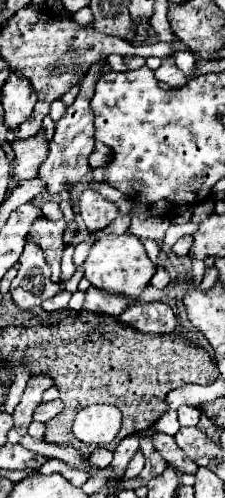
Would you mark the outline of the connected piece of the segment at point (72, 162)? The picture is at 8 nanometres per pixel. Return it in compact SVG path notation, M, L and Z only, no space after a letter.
M100 60L98 64L94 64L94 68L90 68L90 72L86 74L86 78L80 84L78 98L74 100L72 106L66 108L66 114L56 122L56 132L54 132L54 138L50 140L50 154L38 170L38 178L42 178L44 184L46 184L44 194L56 196L62 190L70 190L84 176L88 176L92 172L92 166L90 166L90 160L88 160L90 154L94 152L94 114L90 112L90 96L94 94L94 84L100 78L98 68L104 62L106 60Z

